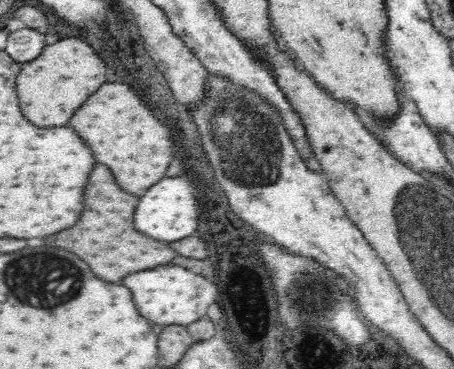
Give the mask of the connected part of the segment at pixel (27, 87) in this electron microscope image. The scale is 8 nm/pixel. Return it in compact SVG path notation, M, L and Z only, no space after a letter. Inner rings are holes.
M67 37L46 45L38 58L22 66L22 72L16 78L24 118L36 126L68 124L74 110L80 108L102 84L106 84L106 70L106 61L80 37Z

